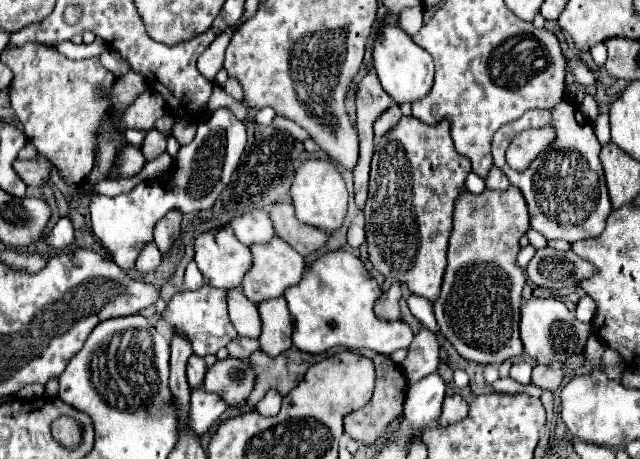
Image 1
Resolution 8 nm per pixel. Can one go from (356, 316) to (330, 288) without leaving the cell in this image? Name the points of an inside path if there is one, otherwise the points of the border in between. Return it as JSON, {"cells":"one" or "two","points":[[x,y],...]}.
{"cells":"one","points":[[336,308]]}

